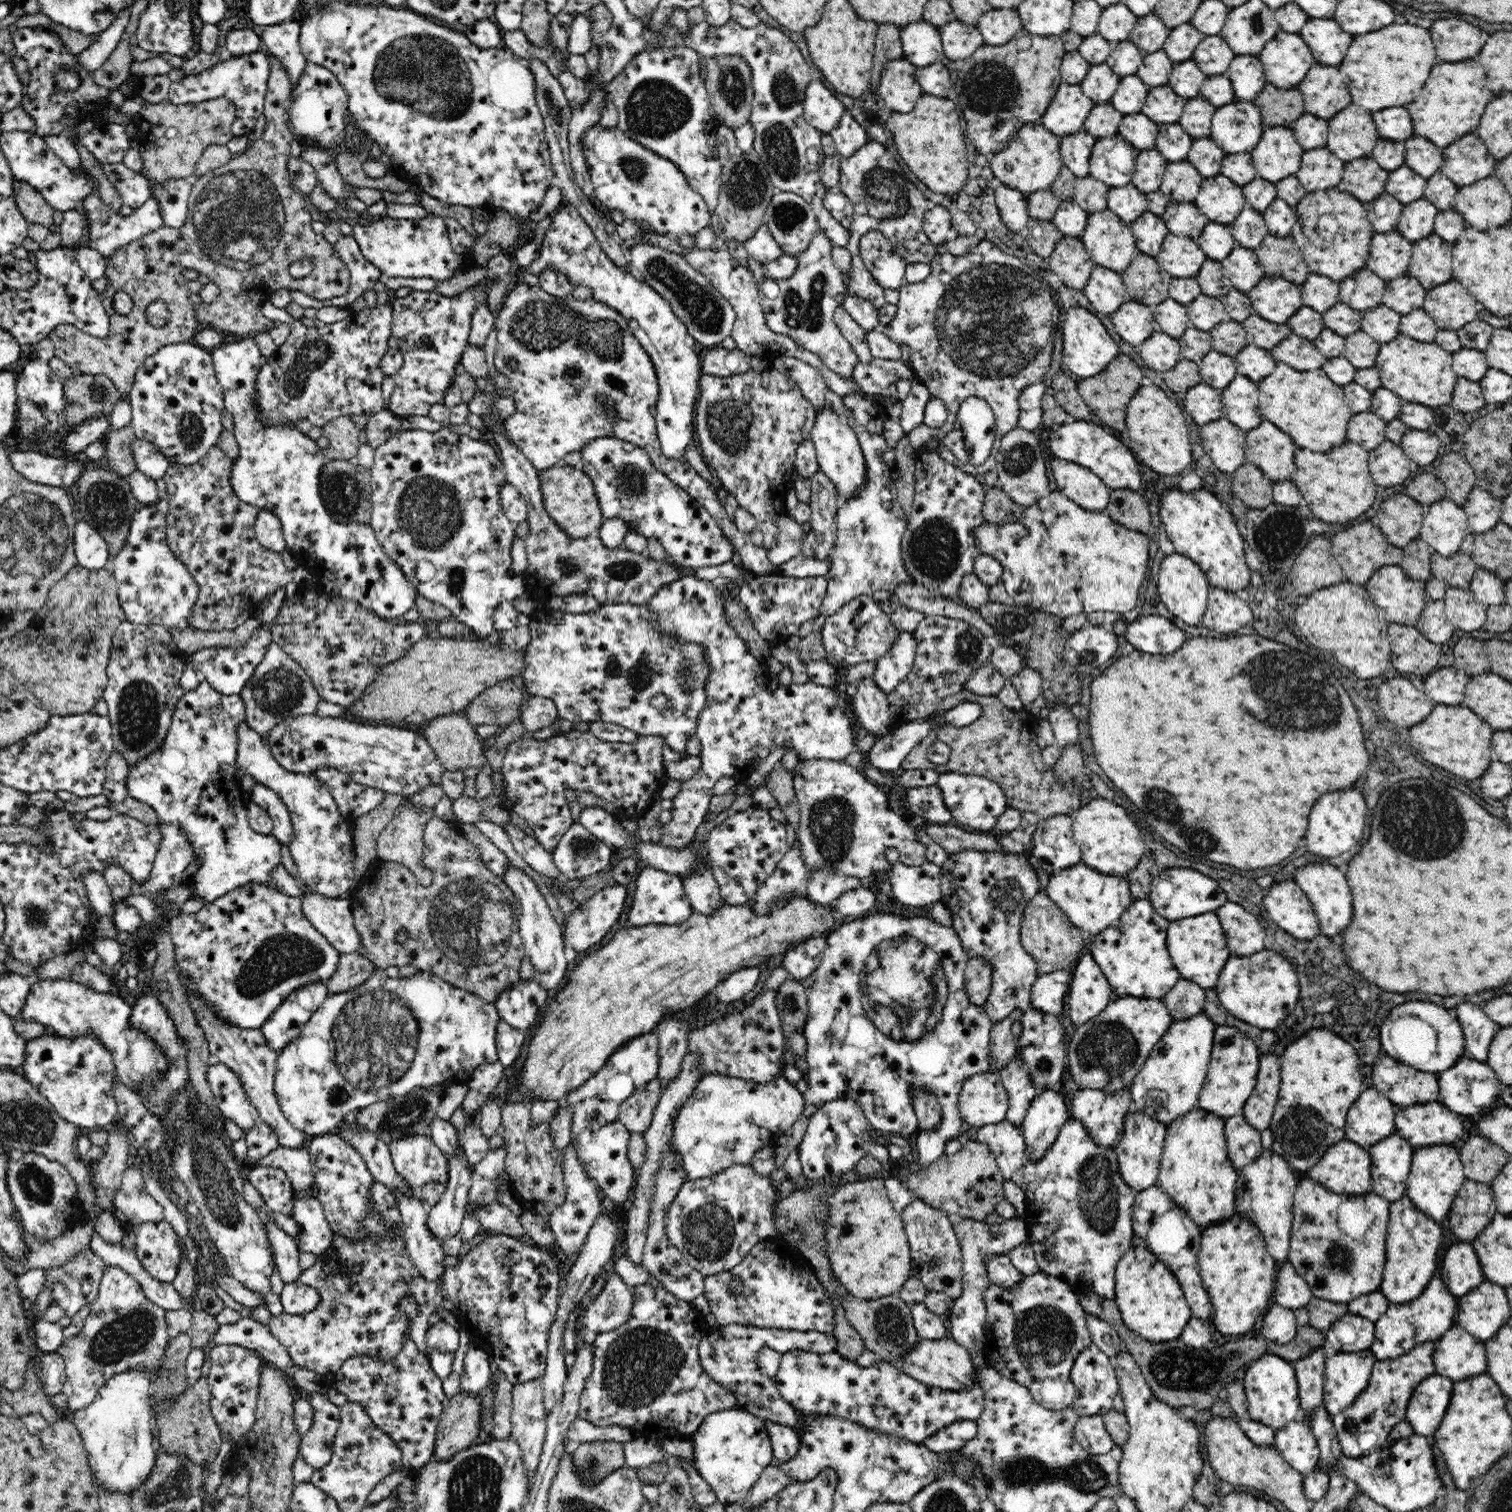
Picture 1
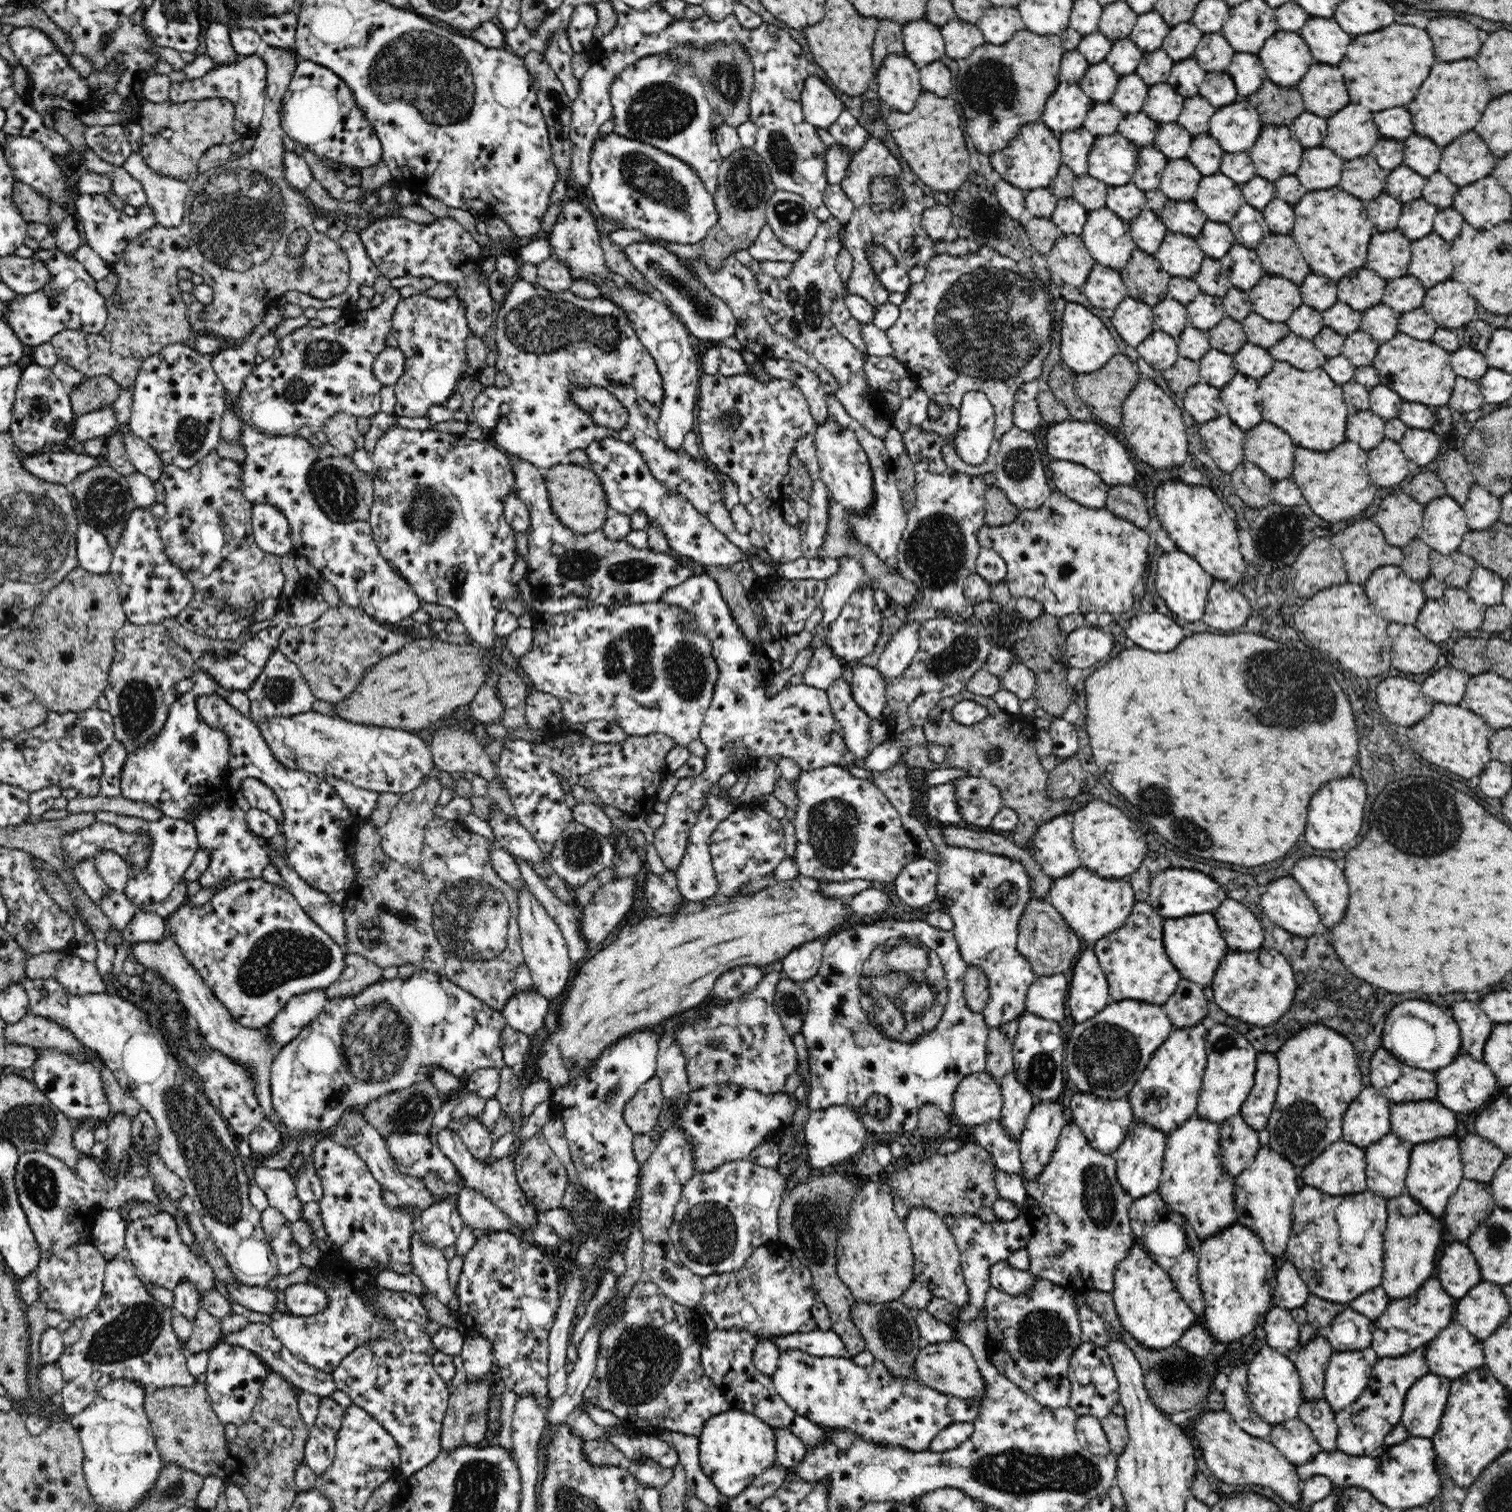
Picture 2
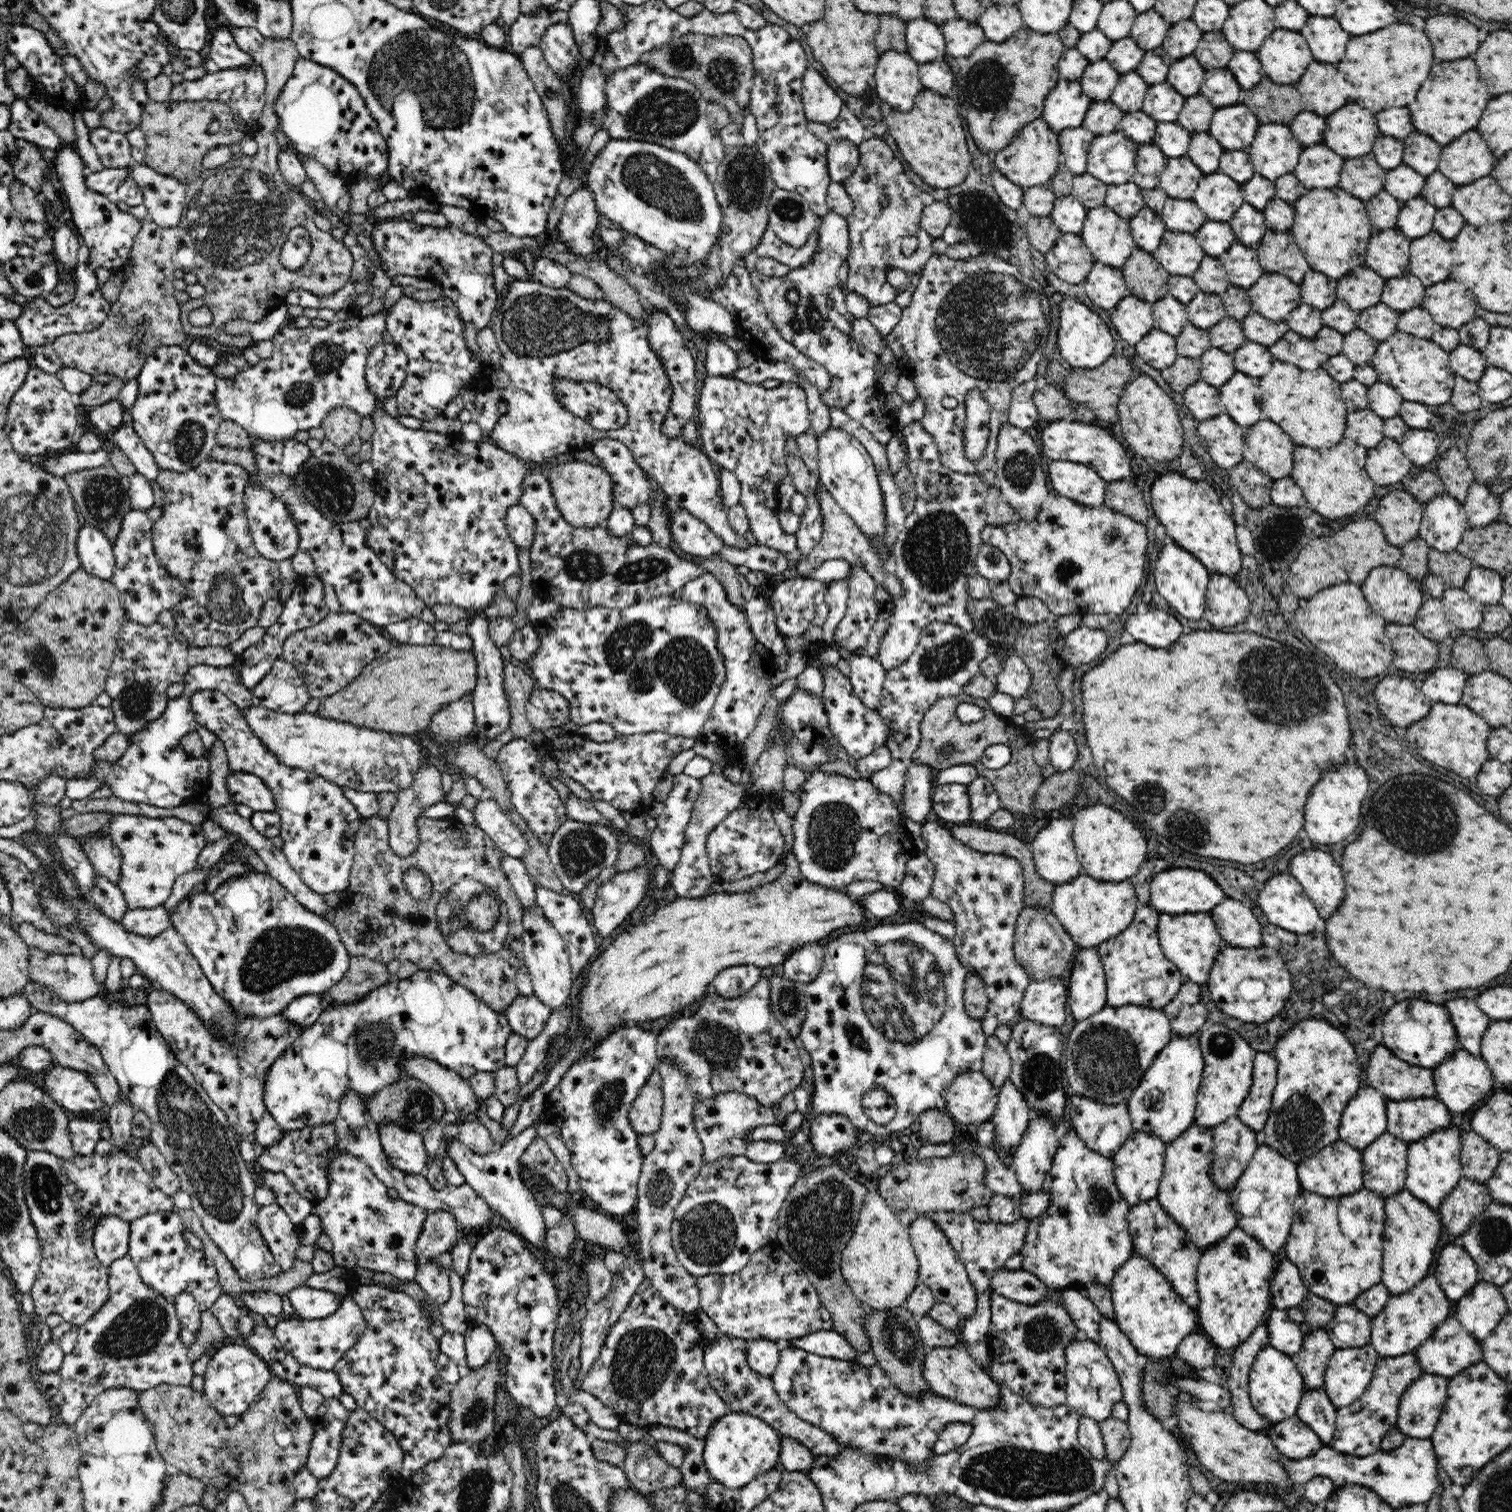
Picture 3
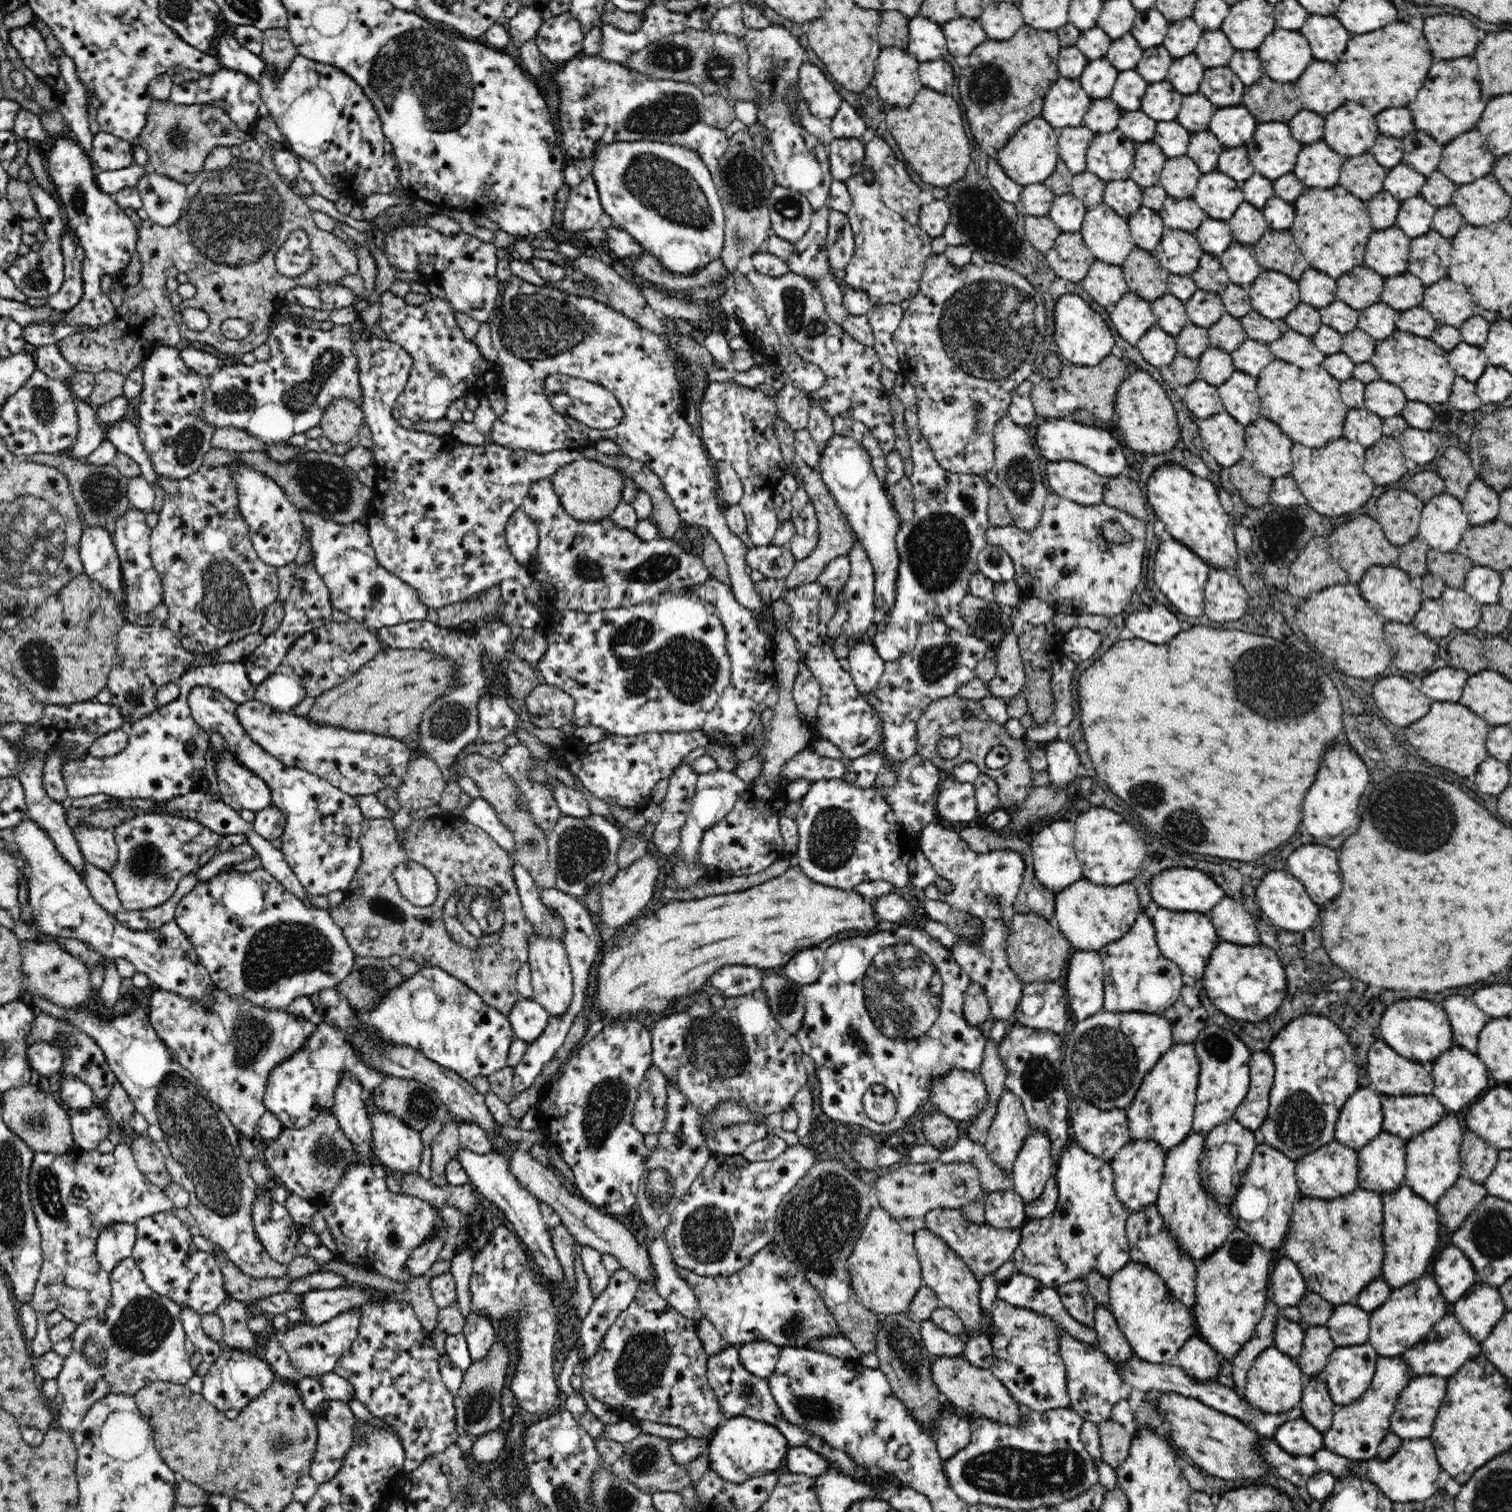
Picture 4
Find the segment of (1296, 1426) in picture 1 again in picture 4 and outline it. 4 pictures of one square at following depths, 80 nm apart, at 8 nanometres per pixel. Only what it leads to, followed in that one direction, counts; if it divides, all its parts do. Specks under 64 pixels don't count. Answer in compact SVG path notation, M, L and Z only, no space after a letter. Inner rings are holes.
M1303 1418L1282 1422L1272 1440L1292 1456L1312 1456L1324 1447L1324 1435Z

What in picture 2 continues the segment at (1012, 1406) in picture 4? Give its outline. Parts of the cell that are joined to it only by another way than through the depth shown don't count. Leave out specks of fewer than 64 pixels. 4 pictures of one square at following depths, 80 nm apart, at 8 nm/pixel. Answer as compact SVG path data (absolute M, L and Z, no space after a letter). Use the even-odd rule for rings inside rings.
M958 1340L942 1341L936 1344L923 1343L912 1366L914 1376L924 1385L958 1398L982 1398L986 1387L972 1351Z

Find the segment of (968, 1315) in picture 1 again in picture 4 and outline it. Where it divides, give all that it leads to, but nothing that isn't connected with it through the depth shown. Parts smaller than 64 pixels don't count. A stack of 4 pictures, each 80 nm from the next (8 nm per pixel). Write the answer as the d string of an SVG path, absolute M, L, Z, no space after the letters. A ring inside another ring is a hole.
M938 1208L925 1217L925 1224L932 1233L940 1237L952 1251L954 1251L974 1273L974 1279L981 1283L983 1278L993 1275L1014 1254L1015 1248L1020 1246L1022 1227L1014 1229L994 1229L986 1222L974 1224L970 1222L961 1210Z

